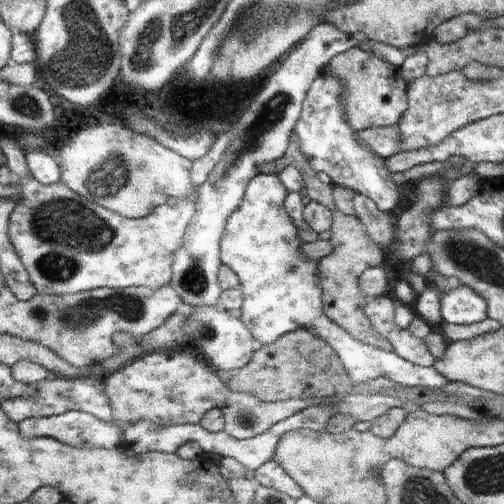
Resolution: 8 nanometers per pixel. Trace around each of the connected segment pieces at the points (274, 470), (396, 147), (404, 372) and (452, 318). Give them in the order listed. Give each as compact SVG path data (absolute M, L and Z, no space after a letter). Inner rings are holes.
M272 459L256 469L253 478L258 484L280 491L293 499L305 494L304 489Z
M397 126L372 127L356 134L359 143L380 158L387 159L400 152L401 138Z
M258 174L254 183L245 189L239 207L228 215L219 242L219 257L222 265L229 266L239 278L239 286L243 290L243 303L239 317L251 335L262 345L267 345L278 340L279 336L300 327L312 331L314 335L325 340L333 348L345 371L355 383L385 378L405 387L442 389L448 380L436 372L433 366L415 365L398 356L393 350L380 350L369 344L361 343L356 337L328 318L323 309L323 290L319 283L319 268L317 262L310 260L301 249L303 241L297 235L298 226L293 223L284 206L287 194L286 187L281 183L278 175Z
M467 285L445 290L441 297L441 315L444 321L457 325L471 325L487 317L486 301Z

